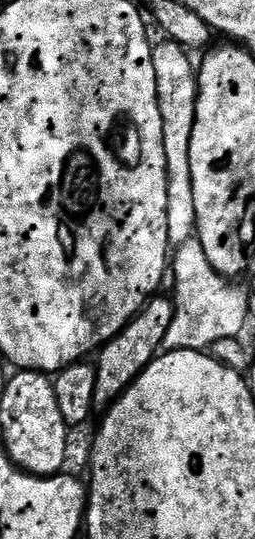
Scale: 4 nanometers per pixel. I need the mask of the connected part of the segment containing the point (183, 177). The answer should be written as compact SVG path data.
M170 41L156 42L153 47L153 69L157 69L157 93L161 105L161 125L165 133L165 165L167 166L167 192L169 193L169 241L178 245L189 241L196 234L195 218L197 209L193 209L193 173L189 169L189 145L193 141L193 123L197 117L197 93L199 76L196 64L191 64L192 56L180 43Z

